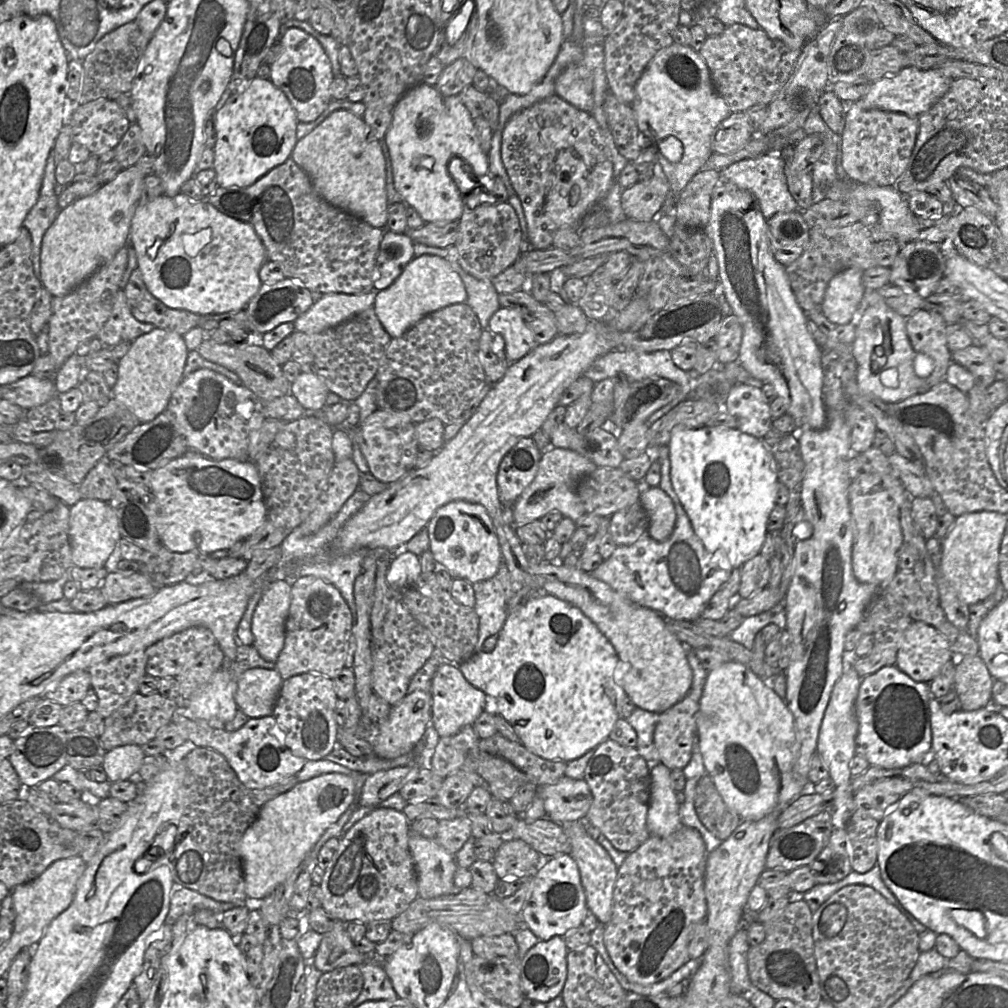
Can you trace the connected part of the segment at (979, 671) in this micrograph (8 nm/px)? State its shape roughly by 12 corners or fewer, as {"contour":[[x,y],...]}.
{"contour":[[979,655],[956,657],[961,710],[987,707],[993,677]]}

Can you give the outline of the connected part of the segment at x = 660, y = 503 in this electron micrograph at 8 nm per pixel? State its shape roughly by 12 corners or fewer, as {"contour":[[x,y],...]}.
{"contour":[[657,487],[640,493],[648,516],[647,534],[667,540],[676,512],[669,496]]}

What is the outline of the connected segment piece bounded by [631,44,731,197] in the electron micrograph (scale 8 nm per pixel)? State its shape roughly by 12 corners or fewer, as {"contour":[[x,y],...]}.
{"contour":[[689,45],[659,50],[631,106],[678,197],[731,113]]}

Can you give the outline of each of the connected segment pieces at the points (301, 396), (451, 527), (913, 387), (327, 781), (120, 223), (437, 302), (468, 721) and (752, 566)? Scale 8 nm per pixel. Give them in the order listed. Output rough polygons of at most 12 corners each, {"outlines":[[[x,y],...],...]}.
{"outlines":[[[301,372],[290,383],[307,412],[321,413],[328,387],[316,374]],[[440,507],[427,524],[429,550],[471,584],[502,563],[485,508]],[[884,302],[858,316],[860,393],[897,403],[928,391],[906,318]],[[328,773],[264,803],[240,840],[247,897],[273,893],[353,801]],[[145,176],[60,209],[39,281],[70,293],[126,245]],[[410,260],[373,307],[390,337],[466,300],[450,263]],[[442,662],[431,685],[440,737],[473,725],[490,704],[459,665]],[[758,554],[741,566],[737,597],[767,587],[769,562]]]}

